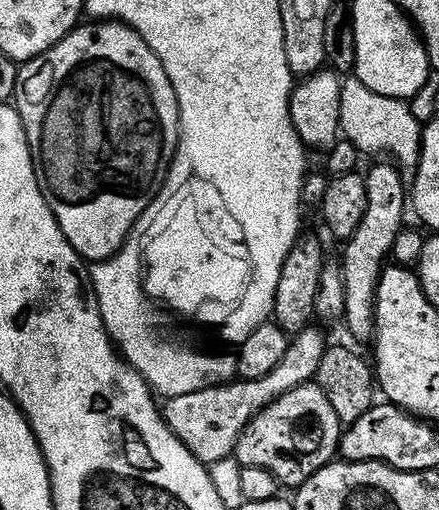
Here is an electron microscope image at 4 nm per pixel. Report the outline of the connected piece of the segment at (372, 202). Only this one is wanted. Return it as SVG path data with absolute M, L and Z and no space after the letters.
M393 163L374 164L364 172L367 188L367 206L360 224L343 245L340 265L343 276L345 310L342 317L353 338L369 343L374 335L375 290L379 274L392 251L395 236L404 226L408 211L408 188L402 185L403 173Z

